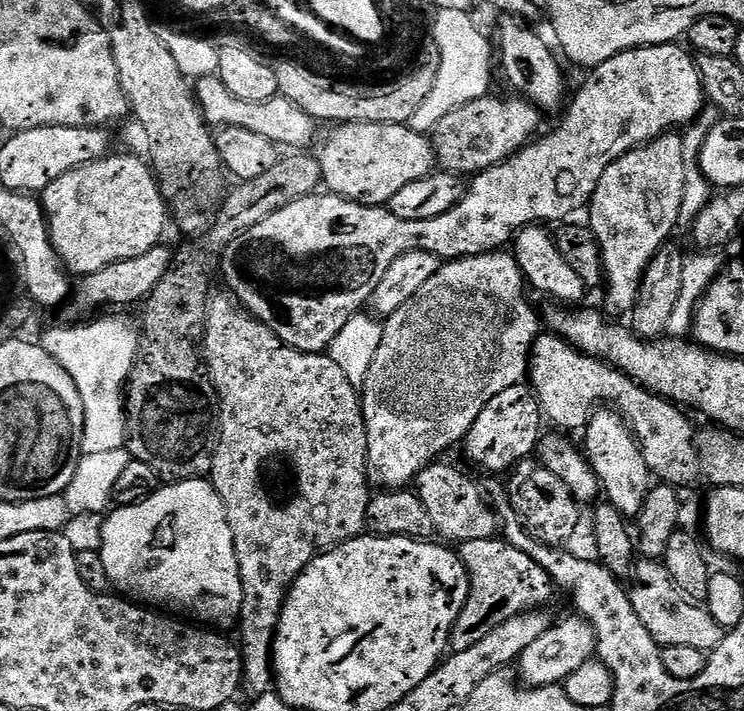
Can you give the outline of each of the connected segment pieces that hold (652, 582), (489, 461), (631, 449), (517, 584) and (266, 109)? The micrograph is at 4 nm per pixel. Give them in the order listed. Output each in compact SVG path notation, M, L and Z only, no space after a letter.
M640 558L635 561L628 597L632 600L638 618L642 618L642 626L650 630L656 643L661 646L694 646L694 650L709 653L720 645L726 635L726 629L714 622L707 607L685 598L660 560Z
M527 383L515 384L510 386L510 390L502 390L502 394L490 398L490 402L486 402L482 414L478 414L474 426L470 426L467 436L464 437L462 449L464 448L465 454L468 455L469 462L477 464L482 471L505 471L504 473L507 473L509 470L515 469L520 461L529 459L539 449L542 439L540 424L542 425L542 413L535 392L532 391Z
M597 410L588 419L588 427L583 429L582 436L582 448L588 465L600 479L607 503L613 504L626 518L639 517L644 500L648 497L650 473L646 458L642 458L640 444L629 428L628 421L615 410Z
M503 538L479 540L460 544L458 555L468 571L470 590L466 598L466 606L458 614L452 627L450 648L452 652L470 650L474 642L486 638L494 626L502 626L510 618L523 612L540 610L554 593L552 579L530 558L530 554L522 554L513 544Z
M212 75L197 79L194 84L196 101L200 104L200 113L213 129L233 128L239 126L241 130L251 130L262 138L270 138L277 146L288 150L308 150L312 139L316 136L318 122L306 110L294 106L290 98L276 95L266 98L266 102L245 102L232 91L226 90L226 82L220 80L219 75Z

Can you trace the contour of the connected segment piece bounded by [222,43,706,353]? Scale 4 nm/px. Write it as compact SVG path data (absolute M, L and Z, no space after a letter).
M679 43L675 44L659 44L658 46L646 46L645 48L635 48L634 50L626 50L625 52L620 52L618 53L614 58L610 58L606 62L602 62L598 67L591 69L590 75L592 76L589 78L588 81L585 82L584 85L581 86L580 89L577 90L576 92L576 97L573 98L572 100L572 105L571 100L570 103L567 105L568 108L568 113L567 108L566 111L559 117L560 120L560 125L557 126L556 129L553 130L552 133L549 134L549 136L544 136L541 135L539 139L537 139L535 142L529 142L524 145L523 148L520 149L519 152L514 153L513 156L508 157L507 160L504 161L502 164L495 164L493 168L487 168L486 171L484 172L478 172L475 173L471 177L472 180L472 189L465 191L463 195L460 197L460 201L453 206L450 210L446 210L446 214L442 214L438 218L430 218L429 220L403 220L402 218L398 218L393 212L388 211L387 207L384 206L373 206L371 204L360 204L356 200L348 200L344 196L334 196L331 194L323 194L324 196L320 196L321 194L313 194L311 196L303 196L301 200L295 200L294 202L290 202L286 206L282 206L282 210L278 210L274 214L270 214L270 218L266 218L263 222L261 222L258 226L254 226L253 228L250 229L249 232L242 232L240 233L239 236L236 237L236 240L234 242L230 242L227 246L227 248L224 249L222 253L222 259L224 259L224 280L226 283L228 283L228 288L227 291L231 293L231 295L235 296L237 300L240 301L240 307L244 309L244 311L248 312L251 314L251 316L255 320L261 320L267 328L271 330L271 332L281 340L284 344L289 344L292 348L297 348L299 352L319 352L323 353L325 350L328 350L331 346L331 343L334 342L334 338L337 338L339 331L342 330L344 326L346 326L346 322L349 322L356 313L359 313L361 309L363 309L365 306L363 304L365 303L366 305L371 301L372 295L378 290L378 282L382 282L382 274L386 274L386 270L390 270L390 266L392 265L393 262L398 259L399 256L402 254L406 254L407 252L432 252L434 255L439 256L441 261L447 262L449 260L461 260L463 256L481 256L482 254L486 254L487 252L494 252L500 249L503 249L505 246L511 245L513 243L514 237L522 231L522 229L527 228L529 226L536 226L539 225L541 222L548 222L544 220L556 220L555 222L564 222L569 219L568 216L571 214L571 212L576 212L585 207L591 201L592 195L594 194L594 190L598 186L598 182L602 178L602 174L606 170L606 166L610 166L615 162L618 158L622 158L622 154L626 154L631 148L637 148L638 145L640 144L646 144L648 141L653 140L655 136L660 136L663 134L663 132L669 131L669 130L676 130L679 129L681 126L679 124L684 124L683 126L688 126L693 123L699 117L700 113L705 111L706 108L706 97L704 94L704 87L702 86L702 82L700 81L700 71L697 70L696 68L696 61L694 59L693 53L689 51L687 47L681 46Z

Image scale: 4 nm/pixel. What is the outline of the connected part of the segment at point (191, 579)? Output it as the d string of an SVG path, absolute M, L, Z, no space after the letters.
M201 478L199 480L182 480L169 483L167 486L160 487L150 498L146 498L134 506L120 506L115 510L109 511L104 521L104 537L102 538L99 553L106 564L111 587L117 593L123 594L127 599L153 610L163 610L165 613L175 614L177 617L187 618L189 621L199 622L204 626L215 626L220 630L228 630L224 628L230 627L231 624L233 627L239 621L240 611L242 610L242 578L240 577L240 563L236 557L234 534L222 498L207 479Z

